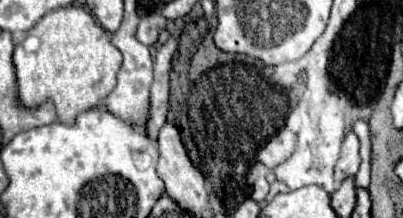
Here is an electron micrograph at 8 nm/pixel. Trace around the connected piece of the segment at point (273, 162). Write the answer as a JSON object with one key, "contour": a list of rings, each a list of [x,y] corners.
{"contour":[[[284,129],[282,133],[274,135],[258,153],[258,161],[264,163],[268,169],[274,169],[276,165],[284,163],[296,145],[296,135],[290,129]]]}

